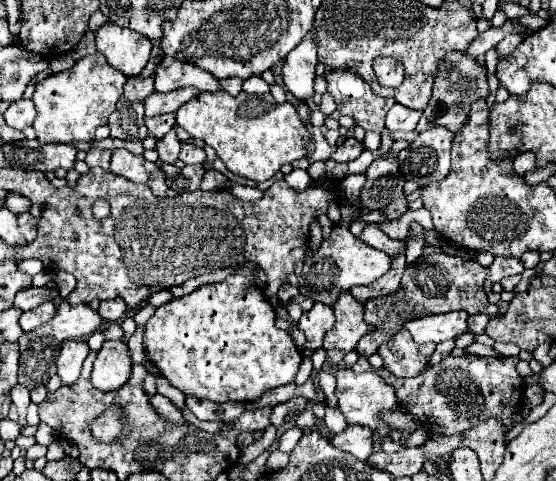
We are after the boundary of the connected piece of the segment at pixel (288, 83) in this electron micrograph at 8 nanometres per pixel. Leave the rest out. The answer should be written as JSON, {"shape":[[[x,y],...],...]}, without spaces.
{"shape":[[[313,32],[305,36],[293,52],[283,60],[283,80],[285,88],[303,102],[309,102],[315,96],[315,66],[317,66],[317,48],[313,42]]]}

